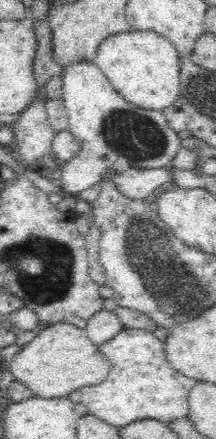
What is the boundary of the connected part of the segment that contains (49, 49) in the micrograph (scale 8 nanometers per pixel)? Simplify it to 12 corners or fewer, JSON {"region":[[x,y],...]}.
{"region":[[35,19],[34,78],[43,88],[63,68],[53,53],[47,20]]}

